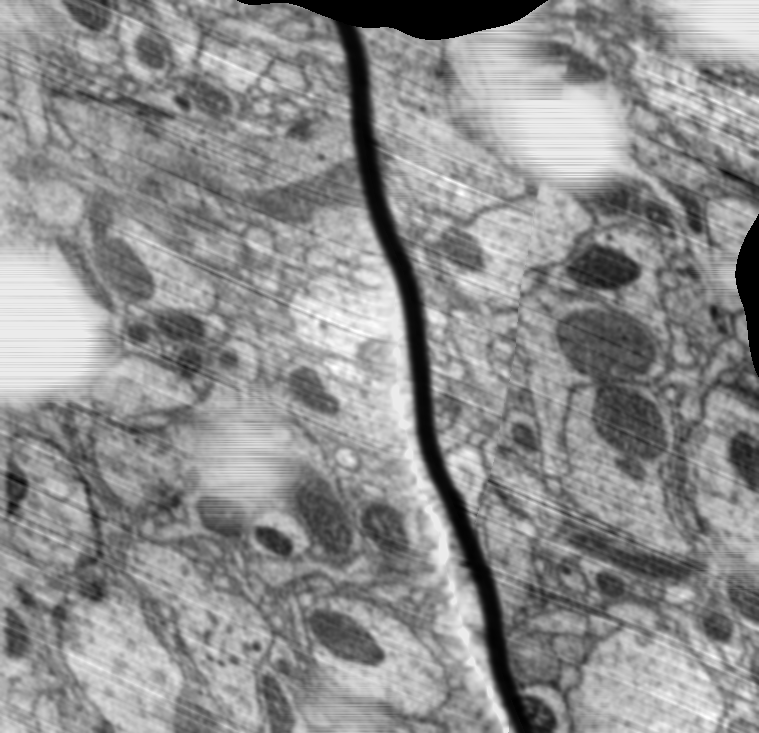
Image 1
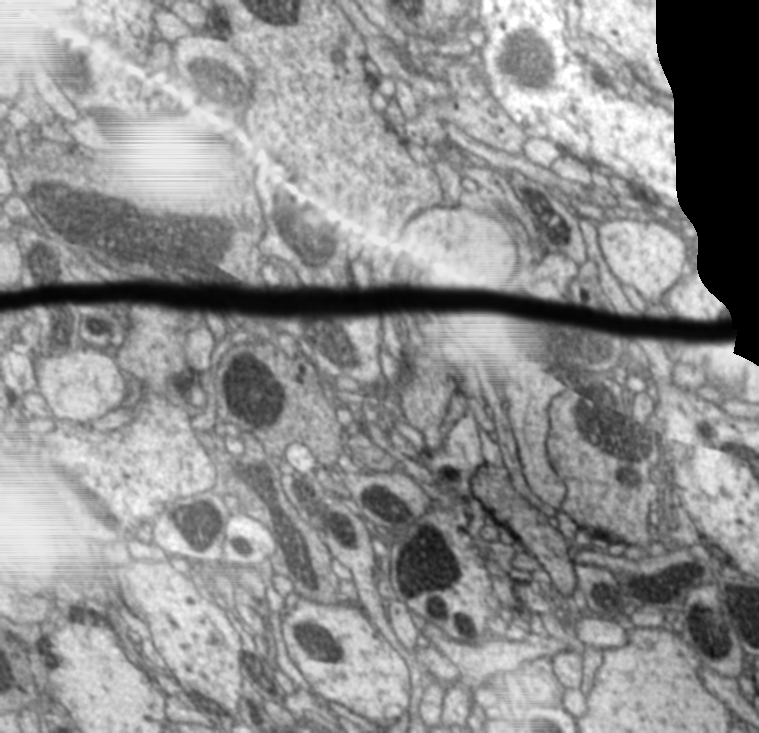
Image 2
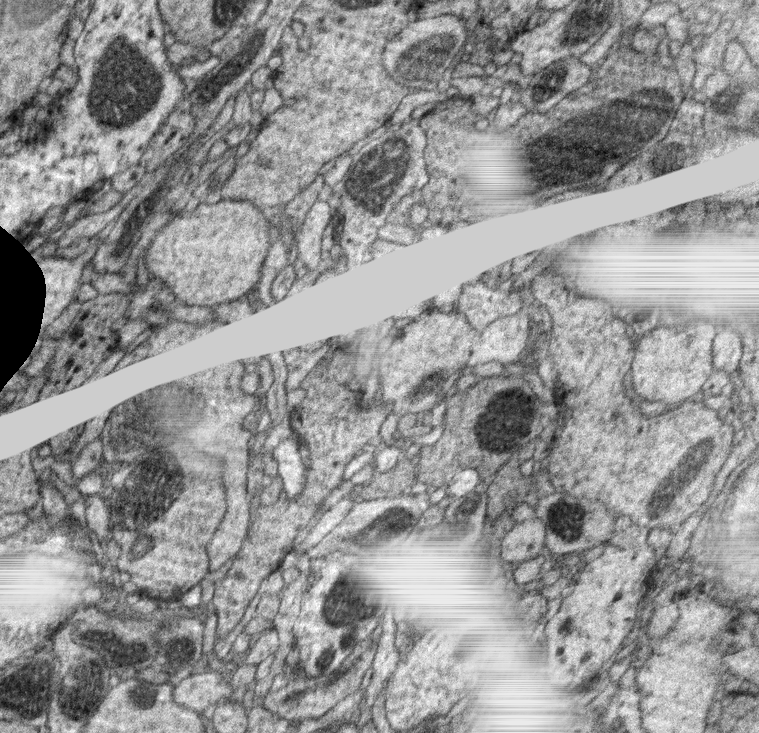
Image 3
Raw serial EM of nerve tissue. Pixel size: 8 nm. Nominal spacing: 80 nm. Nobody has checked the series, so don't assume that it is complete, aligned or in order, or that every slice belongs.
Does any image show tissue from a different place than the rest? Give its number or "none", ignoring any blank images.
none

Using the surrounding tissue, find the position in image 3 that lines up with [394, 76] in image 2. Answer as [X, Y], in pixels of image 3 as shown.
[255, 71]

